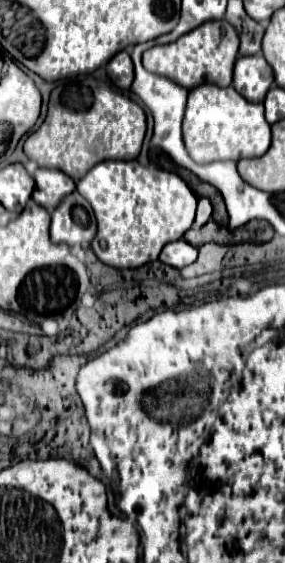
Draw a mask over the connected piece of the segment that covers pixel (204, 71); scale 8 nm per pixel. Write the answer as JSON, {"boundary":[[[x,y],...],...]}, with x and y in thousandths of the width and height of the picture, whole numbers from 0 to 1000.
{"boundary":[[[730,37],[695,52],[639,62],[625,73],[589,80],[547,80],[498,98],[498,115],[540,133],[589,137],[596,144],[674,158],[709,147],[751,147],[800,155],[814,147],[814,115],[835,105],[835,62],[800,37]]]}

